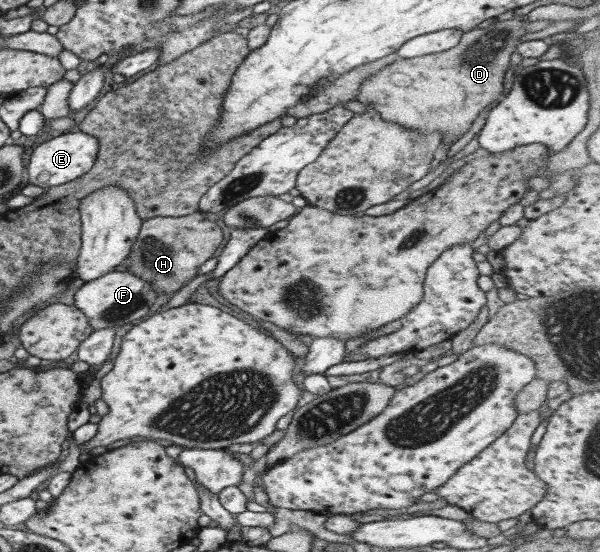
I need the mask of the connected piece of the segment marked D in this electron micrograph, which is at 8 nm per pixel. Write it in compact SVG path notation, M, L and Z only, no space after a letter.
M515 16L494 21L485 28L463 32L459 42L445 51L398 58L363 80L356 100L375 108L383 120L415 130L417 135L439 132L441 144L449 144L461 138L491 102L500 101L511 53L521 42L519 37L527 33L523 23L524 19Z

